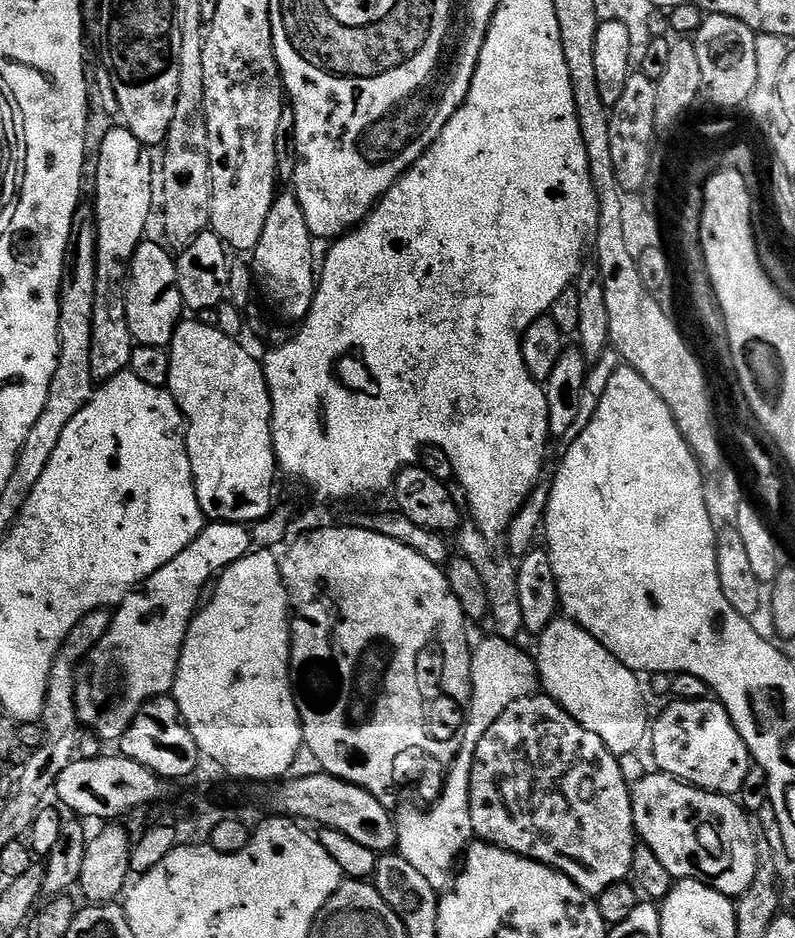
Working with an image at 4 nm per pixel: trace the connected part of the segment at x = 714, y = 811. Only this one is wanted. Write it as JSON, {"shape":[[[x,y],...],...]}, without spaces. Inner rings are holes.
{"shape":[[[652,770],[649,776],[642,777],[637,784],[635,781],[630,791],[637,837],[673,878],[702,880],[733,898],[743,897],[753,887],[751,884],[756,880],[756,840],[752,837],[752,824],[747,814],[735,804],[737,801],[733,797],[696,788],[659,770]]]}

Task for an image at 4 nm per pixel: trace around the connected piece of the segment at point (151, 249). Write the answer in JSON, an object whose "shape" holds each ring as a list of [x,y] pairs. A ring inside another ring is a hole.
{"shape":[[[148,238],[136,247],[130,265],[130,283],[126,288],[126,319],[137,345],[163,350],[171,345],[176,326],[182,320],[180,289],[174,286],[176,279],[176,260],[162,245],[155,244],[152,238]]]}

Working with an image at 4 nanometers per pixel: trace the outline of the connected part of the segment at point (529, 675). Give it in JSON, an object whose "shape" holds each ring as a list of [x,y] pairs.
{"shape":[[[488,636],[488,639],[482,641],[478,646],[475,645],[473,649],[471,660],[472,694],[465,713],[465,725],[462,729],[463,739],[468,739],[473,745],[482,740],[486,730],[501,717],[504,709],[510,706],[512,701],[516,701],[520,697],[533,695],[539,685],[537,663],[533,662],[518,646],[519,645],[513,641],[504,640],[495,636]]]}

